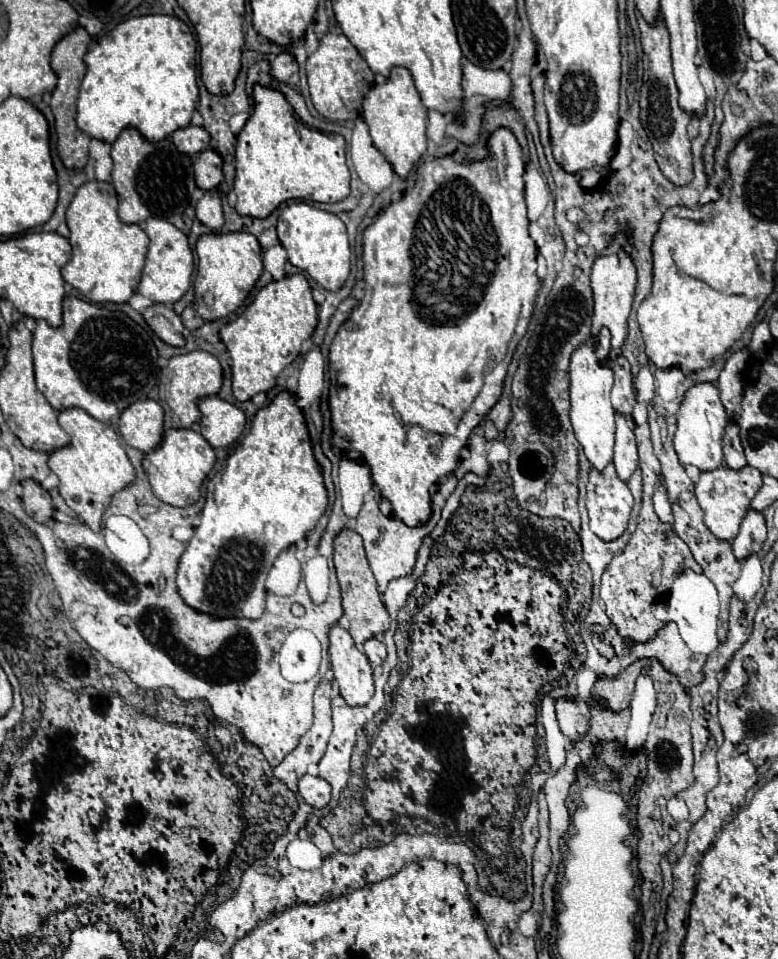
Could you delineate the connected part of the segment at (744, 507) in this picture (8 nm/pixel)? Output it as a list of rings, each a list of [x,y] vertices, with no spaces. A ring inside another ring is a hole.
[[[722,464],[722,470],[714,470],[714,474],[700,474],[700,482],[696,484],[698,504],[704,512],[706,528],[720,542],[732,542],[738,536],[740,522],[744,520],[750,508],[750,500],[758,492],[758,486],[762,486],[762,474],[758,474],[758,470],[754,470],[752,466],[742,468],[742,474],[734,474],[734,470]]]

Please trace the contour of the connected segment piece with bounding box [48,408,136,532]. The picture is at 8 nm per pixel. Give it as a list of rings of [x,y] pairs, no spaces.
[[[72,408],[60,412],[58,424],[66,430],[72,442],[70,446],[52,452],[48,458],[48,466],[58,474],[60,496],[76,512],[78,520],[88,524],[94,532],[100,532],[100,520],[104,510],[110,506],[112,496],[136,480],[136,470],[124,452],[122,438],[118,440],[114,430],[90,418],[90,414],[86,414],[84,410]]]

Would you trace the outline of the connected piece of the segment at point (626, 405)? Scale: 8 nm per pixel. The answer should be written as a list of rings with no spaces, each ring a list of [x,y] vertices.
[[[618,356],[618,362],[612,366],[614,370],[614,386],[612,386],[612,408],[626,416],[628,422],[632,422],[632,410],[634,410],[634,388],[632,388],[632,372],[630,364],[624,356]]]

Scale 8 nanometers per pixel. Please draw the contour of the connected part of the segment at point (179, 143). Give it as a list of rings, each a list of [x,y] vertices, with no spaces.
[[[186,126],[182,130],[176,130],[172,134],[172,142],[174,146],[186,154],[186,156],[194,156],[204,152],[206,148],[210,148],[210,134],[206,134],[204,128],[198,126]]]

